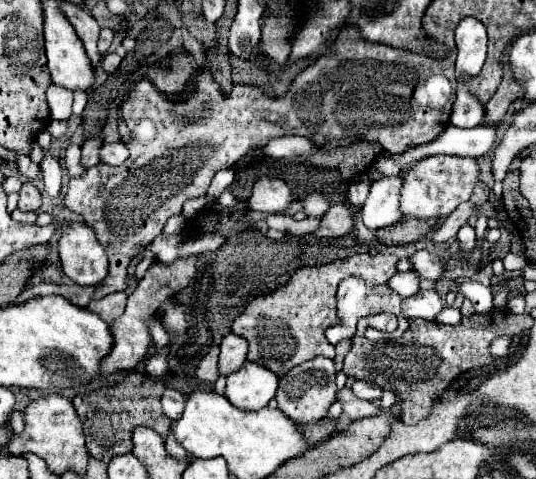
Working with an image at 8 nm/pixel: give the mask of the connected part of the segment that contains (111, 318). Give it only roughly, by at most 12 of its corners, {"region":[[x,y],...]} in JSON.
{"region":[[127,292],[93,300],[87,308],[113,324],[125,310]]}

